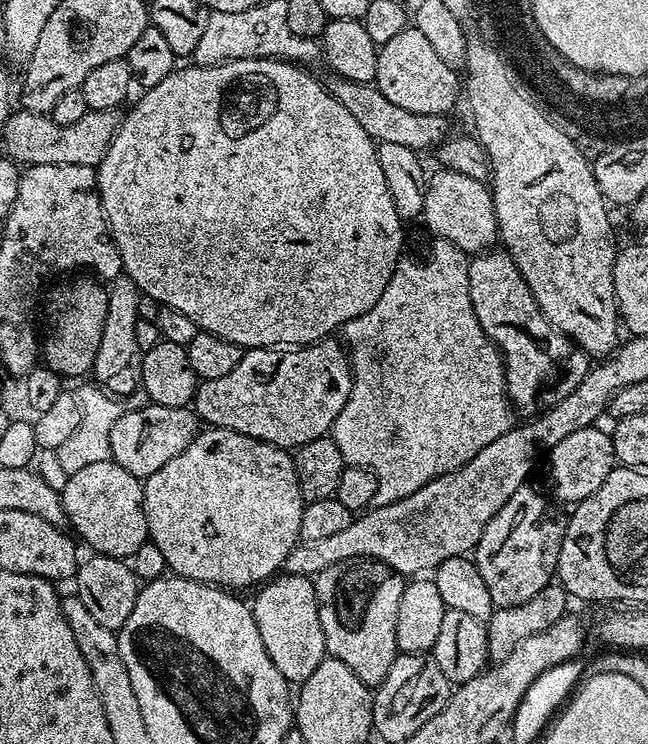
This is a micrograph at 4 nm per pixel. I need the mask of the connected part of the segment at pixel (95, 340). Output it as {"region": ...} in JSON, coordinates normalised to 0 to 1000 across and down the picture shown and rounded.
{"region":[[[140,370],[119,371],[123,372],[113,382],[83,388],[80,399],[71,403],[74,437],[65,441],[65,484],[94,508],[136,505],[144,499],[159,438],[164,437],[167,387]]]}

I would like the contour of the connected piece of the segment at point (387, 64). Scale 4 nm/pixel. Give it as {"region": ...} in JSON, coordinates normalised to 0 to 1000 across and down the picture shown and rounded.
{"region":[[[640,35],[623,38],[620,46],[585,60],[583,99],[577,113],[608,137],[608,142],[620,142],[620,148],[633,148],[633,153],[682,156],[696,152],[704,128],[708,130],[713,124],[705,93],[688,89],[688,83],[676,78],[670,62],[664,62],[664,55]]]}

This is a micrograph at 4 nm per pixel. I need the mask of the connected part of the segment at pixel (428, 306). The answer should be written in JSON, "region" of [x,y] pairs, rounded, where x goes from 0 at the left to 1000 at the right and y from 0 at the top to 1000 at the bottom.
{"region":[[[674,321],[660,349],[640,355],[630,347],[611,353],[602,379],[565,422],[528,442],[528,457],[543,492],[543,528],[515,562],[509,589],[528,605],[532,625],[568,629],[583,648],[574,676],[614,675],[657,648],[707,632],[744,599],[793,574],[793,550],[778,512],[778,481],[753,456],[728,415],[722,394],[724,345],[694,325]]]}

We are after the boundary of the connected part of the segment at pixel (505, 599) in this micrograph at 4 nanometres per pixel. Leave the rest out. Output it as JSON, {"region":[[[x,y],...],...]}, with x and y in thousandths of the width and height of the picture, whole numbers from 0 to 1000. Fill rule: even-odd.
{"region":[[[810,648],[804,656],[793,659],[787,675],[756,696],[750,712],[744,712],[744,723],[735,730],[731,751],[738,761],[738,772],[744,772],[744,782],[750,782],[750,793],[756,793],[756,804],[765,817],[802,815],[816,804],[824,804],[830,793],[853,784],[858,774],[858,757],[870,722],[872,700],[855,684],[846,683],[847,668],[819,656],[819,649]]]}

